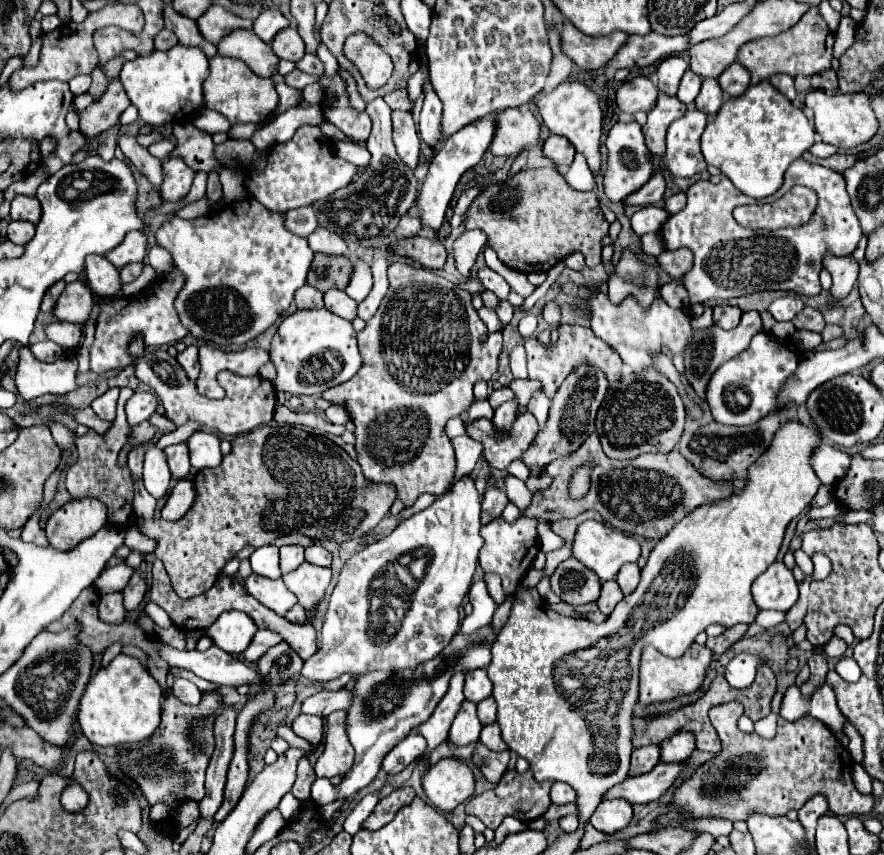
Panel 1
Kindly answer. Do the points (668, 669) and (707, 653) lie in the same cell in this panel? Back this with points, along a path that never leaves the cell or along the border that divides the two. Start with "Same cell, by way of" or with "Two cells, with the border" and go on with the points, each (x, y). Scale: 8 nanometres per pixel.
Same cell, by way of (680, 674)

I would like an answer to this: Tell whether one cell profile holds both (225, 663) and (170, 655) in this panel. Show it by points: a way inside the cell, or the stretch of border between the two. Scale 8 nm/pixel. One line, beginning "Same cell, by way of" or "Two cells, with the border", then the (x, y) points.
Same cell, by way of (221, 666)

